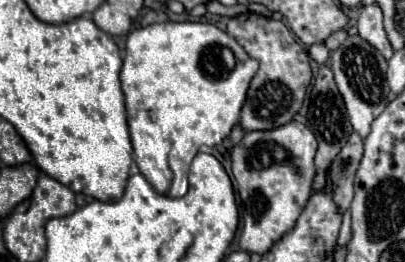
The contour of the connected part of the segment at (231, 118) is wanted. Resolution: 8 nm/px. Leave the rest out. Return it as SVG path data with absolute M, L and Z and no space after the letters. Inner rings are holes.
M207 22L151 24L145 28L137 28L129 34L125 46L125 60L121 68L121 88L125 94L125 106L129 116L127 122L131 132L131 144L135 164L159 194L175 198L189 192L191 160L195 158L195 154L199 154L201 146L217 146L229 136L231 128L239 120L247 88L257 70L259 62L251 58L233 36L221 32L217 26ZM211 46L235 48L237 66L231 72L223 74L221 68L217 68L207 54L207 48Z

